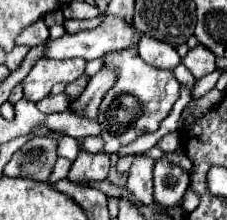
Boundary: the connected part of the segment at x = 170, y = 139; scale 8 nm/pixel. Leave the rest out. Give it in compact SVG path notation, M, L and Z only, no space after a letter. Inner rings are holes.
M178 132L166 134L166 136L158 142L158 146L160 146L164 152L172 152L172 150L176 150L178 144L180 144L180 134L178 134Z

